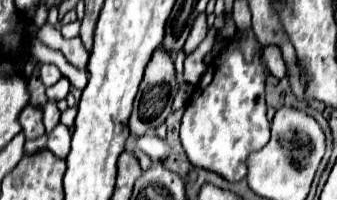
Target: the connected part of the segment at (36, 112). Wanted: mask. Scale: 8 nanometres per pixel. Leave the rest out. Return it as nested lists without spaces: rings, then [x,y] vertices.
[[[27,105],[22,110],[19,116],[19,122],[24,135],[26,135],[26,139],[38,139],[40,135],[46,133],[42,117],[42,109],[39,107]]]

